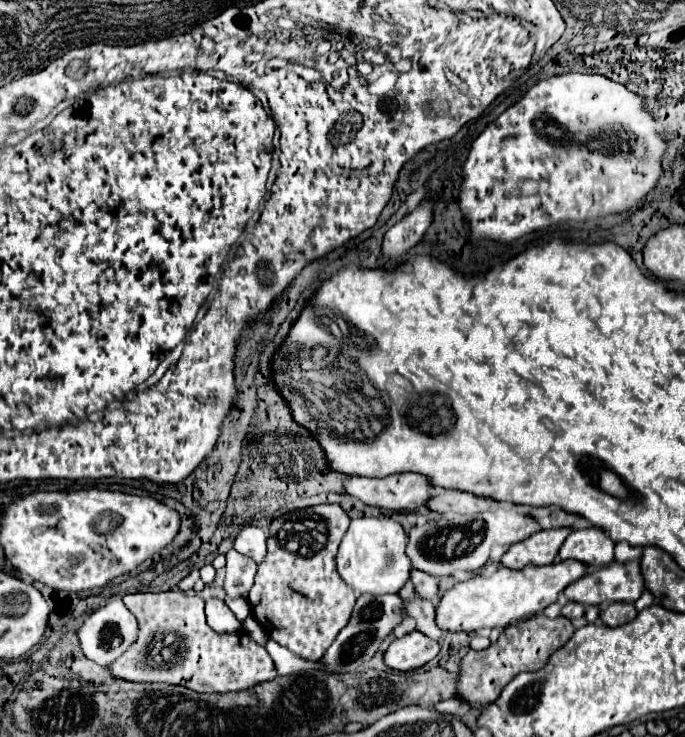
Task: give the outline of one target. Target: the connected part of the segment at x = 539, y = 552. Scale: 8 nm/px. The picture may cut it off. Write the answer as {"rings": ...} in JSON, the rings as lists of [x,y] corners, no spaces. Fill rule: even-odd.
{"rings":[[[545,529],[531,537],[527,537],[521,543],[515,543],[509,547],[509,551],[499,559],[501,565],[509,569],[523,569],[527,565],[551,565],[561,543],[571,533],[571,529]]]}

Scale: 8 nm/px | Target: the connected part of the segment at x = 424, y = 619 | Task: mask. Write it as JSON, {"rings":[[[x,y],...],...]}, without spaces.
{"rings":[[[411,581],[399,591],[399,595],[403,597],[403,601],[405,601],[405,605],[407,605],[407,615],[417,621],[417,629],[419,629],[421,633],[429,635],[431,639],[437,639],[437,641],[439,641],[441,631],[435,631],[437,627],[435,627],[435,619],[433,619],[433,613],[435,613],[433,609],[435,609],[435,605],[433,605],[431,601],[419,599],[419,597],[415,595],[415,591],[413,591],[413,583],[411,583]]]}

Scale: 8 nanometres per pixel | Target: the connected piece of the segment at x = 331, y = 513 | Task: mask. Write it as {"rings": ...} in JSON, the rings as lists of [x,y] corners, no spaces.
{"rings":[[[315,505],[307,509],[297,509],[273,519],[267,531],[269,551],[265,561],[257,569],[255,585],[249,593],[251,613],[273,641],[277,641],[281,647],[289,649],[293,655],[307,661],[319,661],[323,657],[323,653],[335,641],[339,631],[349,623],[351,611],[355,607],[357,595],[353,593],[351,587],[343,583],[343,579],[335,569],[337,547],[349,523],[351,519],[339,505]]]}

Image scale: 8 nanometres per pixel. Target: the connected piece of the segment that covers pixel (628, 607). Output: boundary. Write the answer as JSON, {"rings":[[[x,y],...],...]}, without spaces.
{"rings":[[[611,603],[611,605],[605,605],[607,609],[601,611],[601,619],[605,625],[609,627],[619,627],[619,625],[625,625],[629,623],[631,619],[637,617],[637,609],[633,603]]]}

